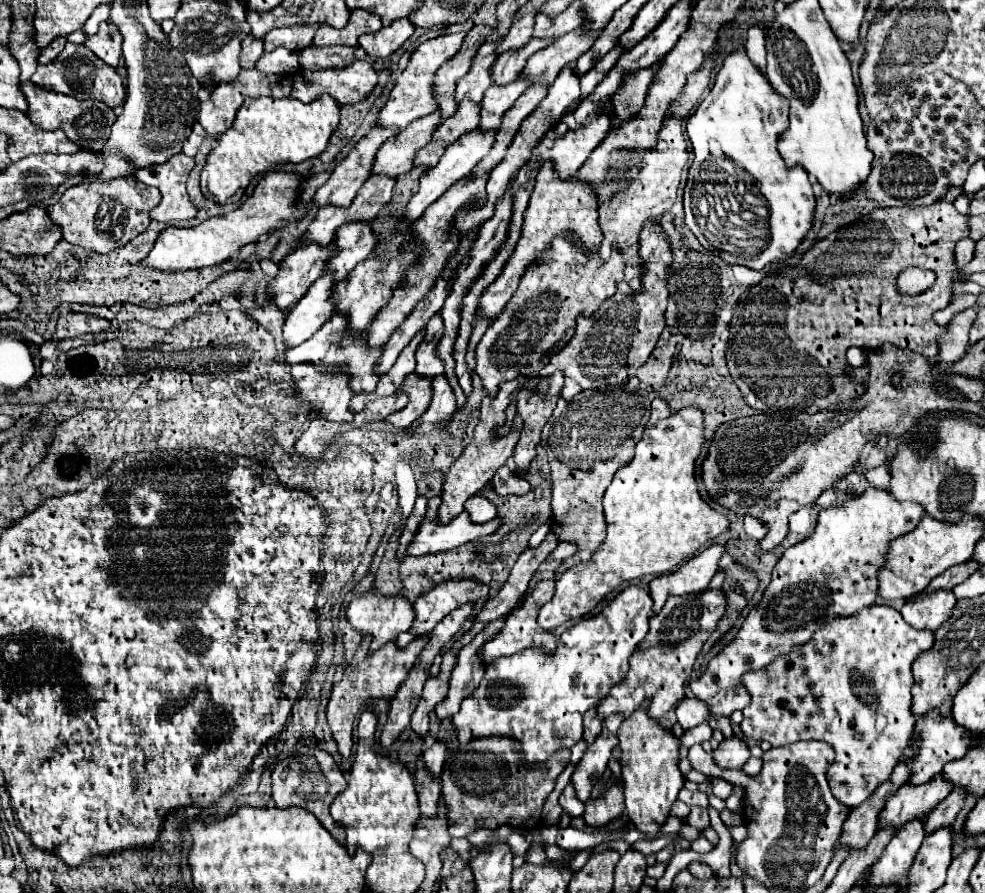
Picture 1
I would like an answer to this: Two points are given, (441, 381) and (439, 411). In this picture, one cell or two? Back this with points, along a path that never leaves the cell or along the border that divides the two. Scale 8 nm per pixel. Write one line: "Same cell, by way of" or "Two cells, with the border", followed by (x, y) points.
Same cell, by way of (438, 396)

